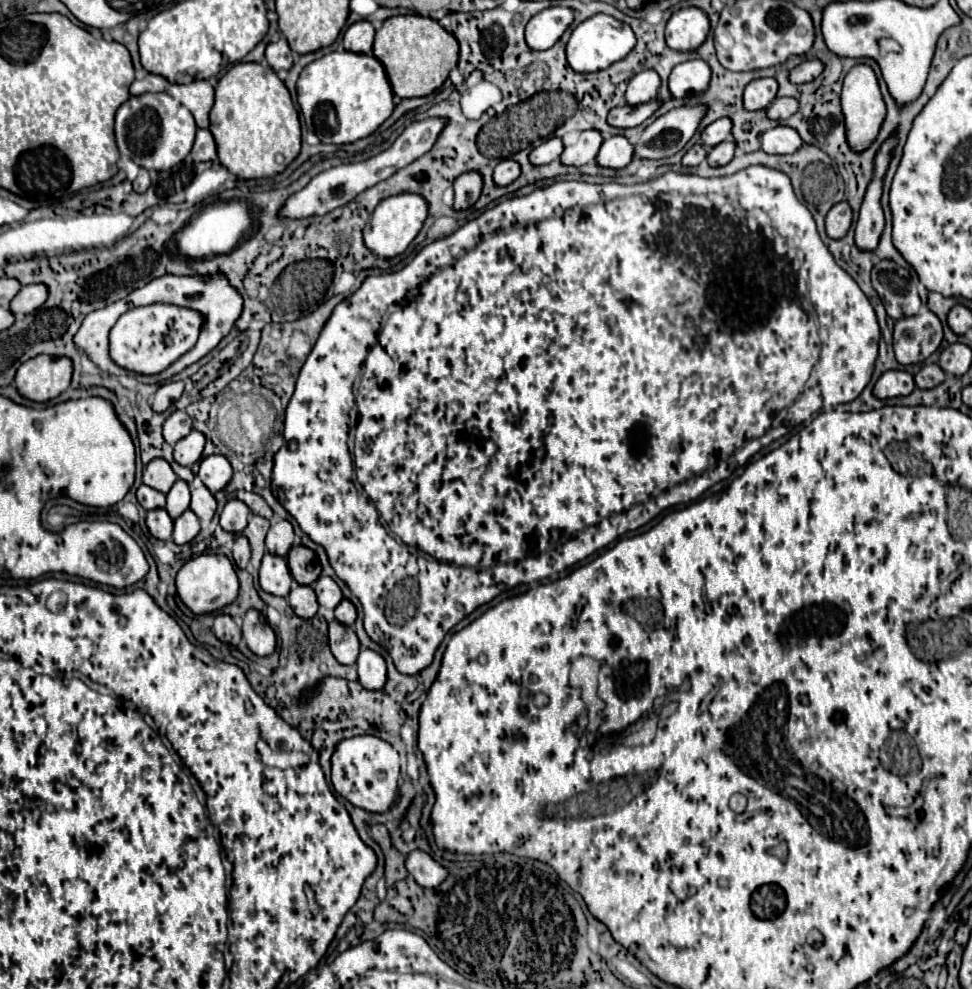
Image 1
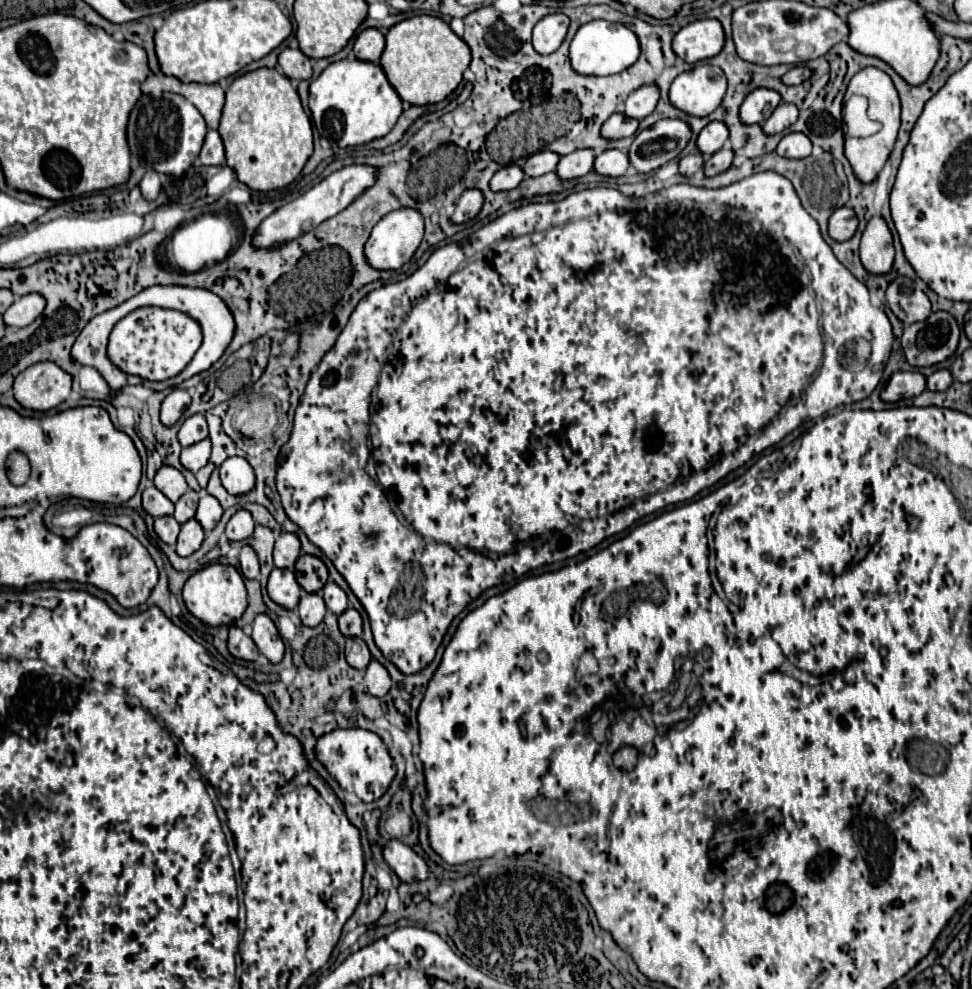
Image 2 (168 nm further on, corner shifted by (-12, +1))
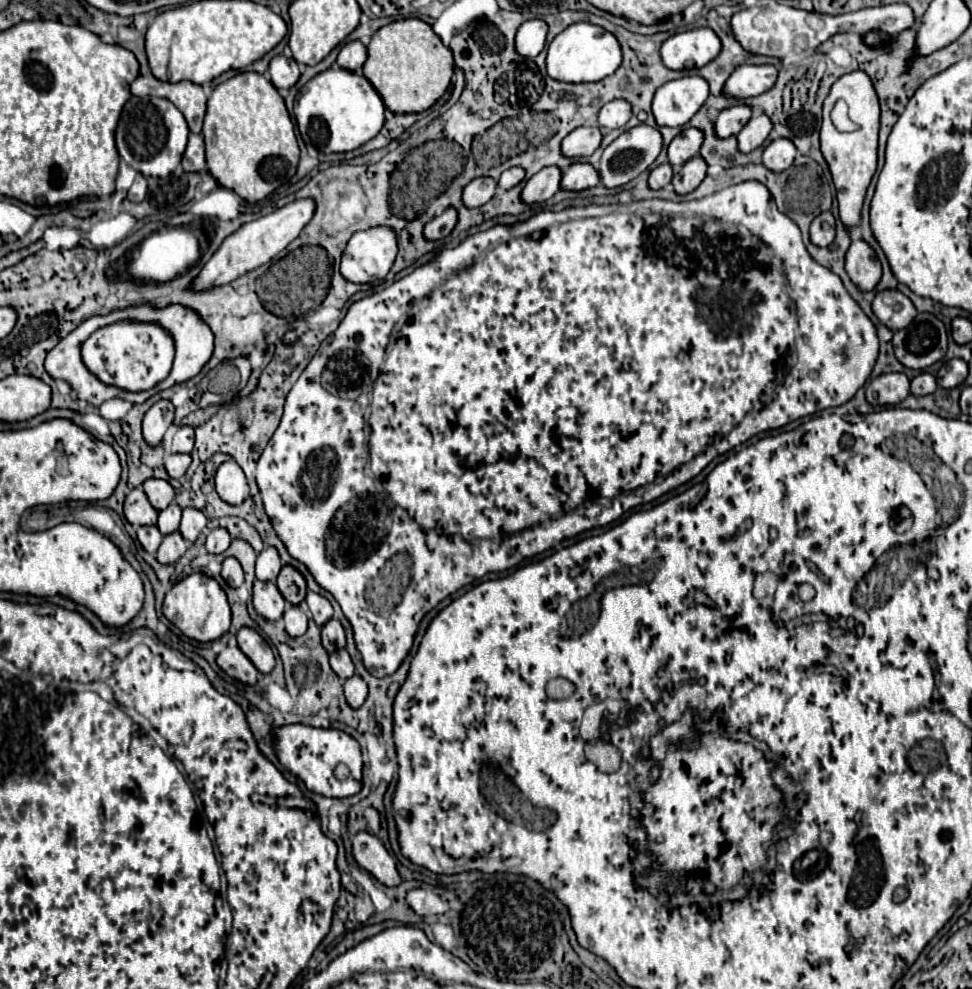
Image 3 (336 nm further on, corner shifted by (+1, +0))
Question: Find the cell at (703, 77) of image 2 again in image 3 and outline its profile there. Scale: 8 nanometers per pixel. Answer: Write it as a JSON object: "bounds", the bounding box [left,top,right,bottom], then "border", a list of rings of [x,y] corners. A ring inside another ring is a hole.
{"bounds":[653,76,709,126],"border":[[[685,76],[663,84],[653,98],[657,126],[685,126],[707,100],[709,86],[699,76]]]}

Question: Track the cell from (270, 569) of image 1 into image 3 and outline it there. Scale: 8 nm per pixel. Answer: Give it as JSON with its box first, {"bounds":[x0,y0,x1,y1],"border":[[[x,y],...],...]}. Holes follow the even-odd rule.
{"bounds":[253,582,283,622],"border":[[[259,582],[253,584],[253,606],[259,616],[263,616],[269,622],[277,622],[283,616],[283,596],[279,594],[277,586],[273,582]]]}

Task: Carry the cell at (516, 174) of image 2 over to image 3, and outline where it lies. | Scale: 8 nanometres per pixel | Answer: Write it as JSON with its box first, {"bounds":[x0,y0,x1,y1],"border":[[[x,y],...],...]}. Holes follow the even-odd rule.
{"bounds":[461,178,497,208],"border":[[[475,178],[475,180],[471,180],[463,188],[463,194],[461,194],[463,204],[467,208],[479,208],[479,206],[483,206],[495,194],[495,186],[497,186],[497,182],[491,180],[491,178]]]}

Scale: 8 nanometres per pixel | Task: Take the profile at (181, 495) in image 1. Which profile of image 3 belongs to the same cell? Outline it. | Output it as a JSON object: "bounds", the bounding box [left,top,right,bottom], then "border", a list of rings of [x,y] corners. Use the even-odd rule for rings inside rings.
{"bounds":[157,502,181,536],"border":[[[173,502],[173,504],[169,504],[169,508],[159,512],[157,528],[163,536],[167,536],[167,534],[173,534],[179,528],[179,522],[181,522],[181,508],[175,506],[175,502]]]}

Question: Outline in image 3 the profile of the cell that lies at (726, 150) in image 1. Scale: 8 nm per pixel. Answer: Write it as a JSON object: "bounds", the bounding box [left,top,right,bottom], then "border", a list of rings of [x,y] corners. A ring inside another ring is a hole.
{"bounds":[671,156,707,196],"border":[[[693,156],[693,158],[691,158],[689,162],[685,162],[683,168],[673,176],[671,184],[673,184],[675,192],[683,196],[683,194],[693,192],[693,190],[703,182],[705,174],[707,174],[707,164],[703,162],[703,158]]]}

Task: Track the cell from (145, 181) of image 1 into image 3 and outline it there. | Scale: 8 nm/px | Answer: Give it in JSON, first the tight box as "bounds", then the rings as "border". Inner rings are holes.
{"bounds":[129,174,147,202],"border":[[[137,174],[133,186],[129,188],[129,200],[131,202],[143,202],[145,196],[147,196],[147,180],[143,178],[143,174]]]}

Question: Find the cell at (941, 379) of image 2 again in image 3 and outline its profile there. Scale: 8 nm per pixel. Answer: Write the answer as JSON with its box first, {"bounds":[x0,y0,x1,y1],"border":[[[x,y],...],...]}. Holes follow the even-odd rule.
{"bounds":[911,372,937,396],"border":[[[921,372],[919,376],[915,376],[911,380],[911,394],[915,394],[915,396],[931,394],[931,392],[935,392],[935,388],[937,388],[937,380],[929,372]]]}

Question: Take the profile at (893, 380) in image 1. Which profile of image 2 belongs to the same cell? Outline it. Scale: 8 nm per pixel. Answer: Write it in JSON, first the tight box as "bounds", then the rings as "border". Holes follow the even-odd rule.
{"bounds":[882,371,926,403],"border":[[[898,371],[890,377],[888,385],[882,389],[882,401],[896,403],[906,397],[916,397],[926,389],[926,377],[918,371]]]}

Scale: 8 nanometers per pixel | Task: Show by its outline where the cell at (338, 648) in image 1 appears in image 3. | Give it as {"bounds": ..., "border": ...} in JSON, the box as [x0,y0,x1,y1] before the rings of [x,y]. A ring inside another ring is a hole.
{"bounds":[329,650,355,680],"border":[[[339,650],[339,654],[331,654],[331,656],[329,656],[329,662],[331,662],[333,672],[335,672],[341,680],[347,680],[347,678],[353,676],[353,670],[355,670],[355,668],[353,668],[353,662],[351,662],[347,650]]]}

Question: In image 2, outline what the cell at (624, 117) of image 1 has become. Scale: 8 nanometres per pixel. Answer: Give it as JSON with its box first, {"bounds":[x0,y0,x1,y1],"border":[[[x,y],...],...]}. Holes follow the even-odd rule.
{"bounds":[602,113,640,139],"border":[[[614,113],[610,115],[610,119],[602,125],[602,135],[608,139],[622,139],[622,137],[630,137],[636,133],[640,121],[638,119],[630,119],[624,113]]]}

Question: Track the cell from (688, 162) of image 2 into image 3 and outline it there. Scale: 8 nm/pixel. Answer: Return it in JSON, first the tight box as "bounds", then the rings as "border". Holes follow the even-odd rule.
{"bounds":[647,162,673,190],"border":[[[665,162],[665,164],[661,164],[661,166],[657,166],[657,168],[651,170],[651,174],[649,174],[649,178],[647,178],[647,184],[649,184],[651,190],[659,190],[659,188],[667,186],[667,184],[671,182],[671,178],[673,178],[671,164]]]}

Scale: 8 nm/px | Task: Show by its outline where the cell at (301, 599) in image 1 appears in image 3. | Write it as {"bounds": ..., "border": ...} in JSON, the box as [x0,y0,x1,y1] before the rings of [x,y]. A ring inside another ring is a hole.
{"bounds":[283,606,307,638],"border":[[[285,606],[283,622],[285,622],[285,632],[293,638],[301,636],[307,630],[307,614],[303,612],[301,606]]]}

